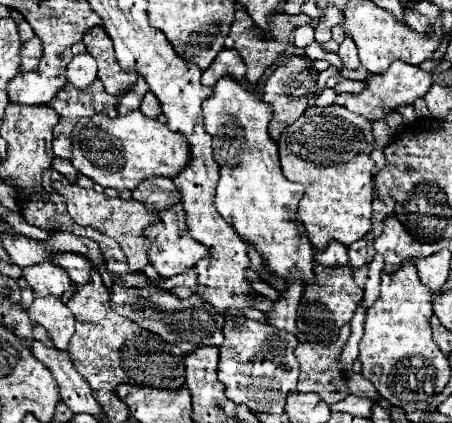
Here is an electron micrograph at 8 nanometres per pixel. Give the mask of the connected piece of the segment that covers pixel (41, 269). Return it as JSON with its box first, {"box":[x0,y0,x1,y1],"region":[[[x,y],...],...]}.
{"box":[23,263,71,297],"region":[[[37,263],[25,267],[23,277],[37,297],[47,297],[47,295],[61,297],[71,287],[71,279],[65,273],[65,269],[51,263]]]}

